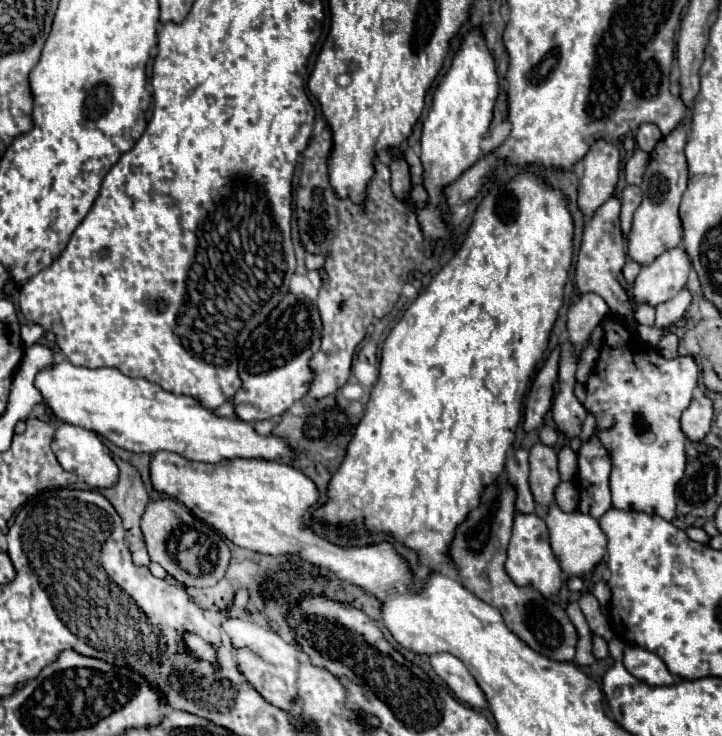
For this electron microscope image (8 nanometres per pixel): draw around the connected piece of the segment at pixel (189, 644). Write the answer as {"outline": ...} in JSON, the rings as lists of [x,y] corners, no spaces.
{"outline":[[[184,633],[182,635],[182,645],[184,651],[190,657],[196,657],[200,661],[208,661],[208,663],[216,663],[216,649],[212,649],[212,645],[208,645],[208,641],[204,641],[200,635],[196,633]]]}

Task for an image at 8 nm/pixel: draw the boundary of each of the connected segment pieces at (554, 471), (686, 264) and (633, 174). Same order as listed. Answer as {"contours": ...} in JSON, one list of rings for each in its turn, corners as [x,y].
{"contours":[[[[542,443],[534,445],[530,449],[530,489],[536,499],[536,505],[542,509],[544,515],[554,503],[554,489],[558,483],[560,475],[556,451]]],[[[670,249],[662,253],[654,263],[640,269],[634,283],[634,303],[636,305],[662,305],[678,295],[686,285],[692,263],[682,249]]],[[[638,149],[634,151],[634,155],[628,159],[626,167],[624,167],[624,173],[626,173],[626,181],[630,185],[640,185],[642,183],[642,177],[646,173],[646,167],[648,167],[648,153]]]]}

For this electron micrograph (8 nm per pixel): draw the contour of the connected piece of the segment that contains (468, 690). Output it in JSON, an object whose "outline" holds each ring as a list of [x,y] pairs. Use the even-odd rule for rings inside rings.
{"outline":[[[438,653],[430,657],[430,663],[434,667],[434,671],[438,673],[438,677],[454,691],[454,695],[458,699],[462,699],[466,705],[474,707],[474,709],[486,709],[488,701],[482,693],[482,689],[478,687],[476,679],[472,677],[472,673],[466,669],[466,665],[450,655],[450,653]]]}

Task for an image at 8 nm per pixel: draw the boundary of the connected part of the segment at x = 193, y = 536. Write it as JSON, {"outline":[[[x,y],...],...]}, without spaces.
{"outline":[[[176,499],[154,501],[142,515],[140,527],[150,559],[160,563],[168,575],[186,587],[212,587],[224,577],[230,563],[228,545],[216,529],[194,517],[184,503]]]}

